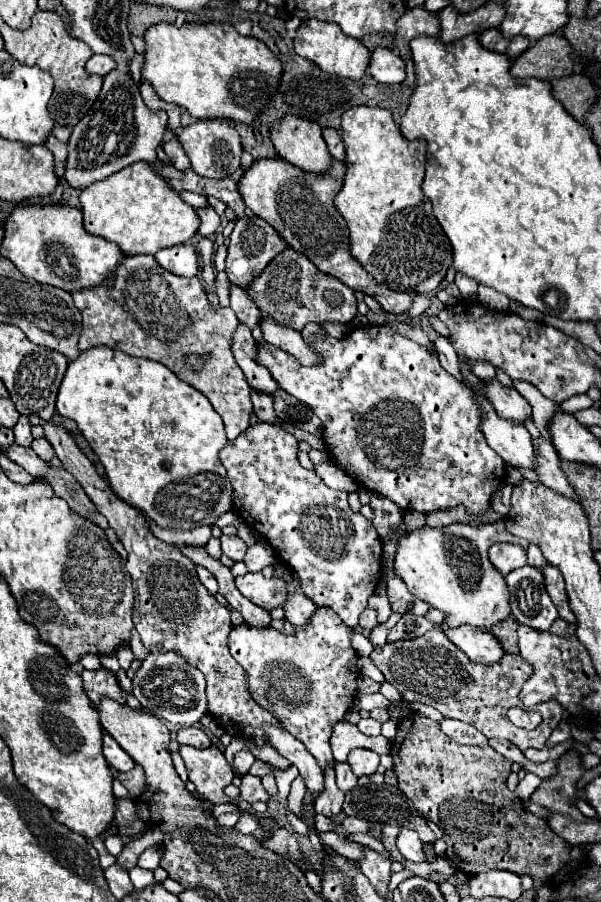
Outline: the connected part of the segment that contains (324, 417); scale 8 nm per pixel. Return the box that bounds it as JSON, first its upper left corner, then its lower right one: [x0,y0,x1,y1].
[255,324,505,514]

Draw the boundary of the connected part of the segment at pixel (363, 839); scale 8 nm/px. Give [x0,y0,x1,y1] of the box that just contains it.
[348,833,393,860]

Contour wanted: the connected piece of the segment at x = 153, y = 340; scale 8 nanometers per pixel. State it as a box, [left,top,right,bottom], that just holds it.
[71,256,253,438]

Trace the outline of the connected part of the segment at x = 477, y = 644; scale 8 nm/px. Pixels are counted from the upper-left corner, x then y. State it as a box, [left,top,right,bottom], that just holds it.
[447,626,505,664]

